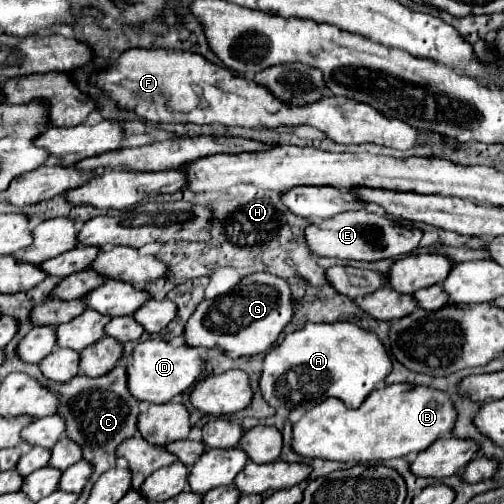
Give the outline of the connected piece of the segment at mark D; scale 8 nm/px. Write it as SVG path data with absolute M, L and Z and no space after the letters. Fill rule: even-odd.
M147 340L139 342L131 354L133 364L127 364L127 388L129 394L139 402L165 404L179 396L183 390L191 388L205 370L205 360L199 356L199 350L191 346L171 346L165 340Z

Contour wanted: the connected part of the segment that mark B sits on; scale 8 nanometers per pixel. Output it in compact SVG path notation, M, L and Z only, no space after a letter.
M391 384L377 392L355 410L345 408L337 398L325 398L293 424L291 448L303 458L323 458L337 462L373 462L417 454L431 446L441 434L451 432L455 408L445 392L433 388L413 388Z

